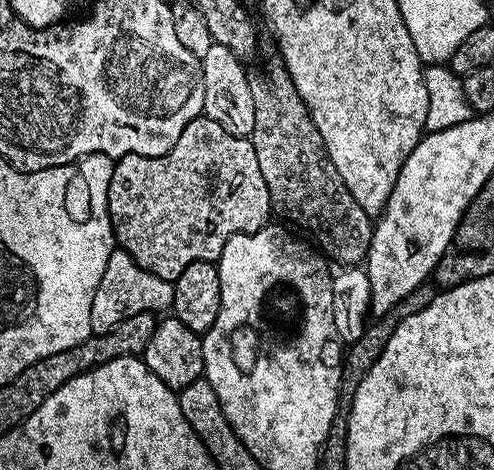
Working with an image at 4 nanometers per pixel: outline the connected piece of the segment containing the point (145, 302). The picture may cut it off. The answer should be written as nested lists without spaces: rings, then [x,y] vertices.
[[[114,249],[107,261],[107,269],[103,269],[99,289],[95,289],[95,297],[91,301],[91,329],[94,335],[102,335],[104,331],[115,329],[115,325],[127,321],[127,317],[135,317],[144,311],[165,313],[172,305],[173,284],[170,280],[147,273],[147,269],[138,265],[131,253]]]

